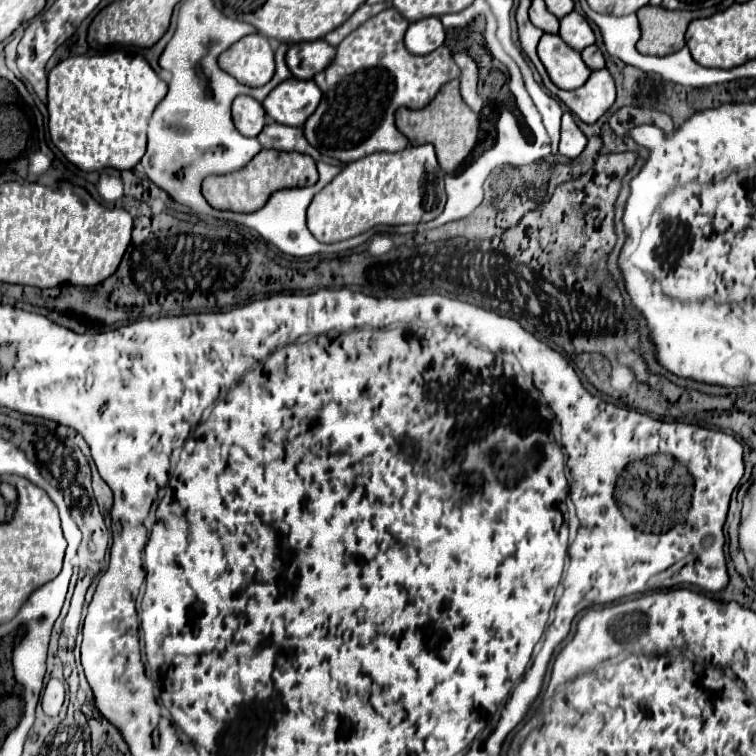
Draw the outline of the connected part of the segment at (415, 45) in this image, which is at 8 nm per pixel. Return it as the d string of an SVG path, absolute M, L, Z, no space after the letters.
M425 17L409 25L405 33L405 47L413 55L427 55L445 41L445 27L439 17Z

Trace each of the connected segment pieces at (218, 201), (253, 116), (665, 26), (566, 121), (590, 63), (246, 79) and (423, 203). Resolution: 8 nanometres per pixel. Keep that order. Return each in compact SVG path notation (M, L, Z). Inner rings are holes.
M259 151L243 169L219 177L207 177L203 181L203 197L213 209L227 209L227 211L241 211L253 213L261 209L271 193L277 189L287 187L303 187L317 183L317 169L315 161L303 153L279 153L279 151Z
M247 95L233 99L233 123L245 137L257 137L265 127L265 109L259 101Z
M645 5L637 11L641 25L641 39L637 51L643 55L669 55L685 45L685 29L691 21L699 17L709 17L715 13L711 9L699 11L667 11L663 7Z
M563 113L563 123L561 123L561 141L559 141L559 153L575 159L577 155L581 155L581 151L585 149L587 137L581 133L581 129L577 127L577 123L573 121L571 113Z
M591 45L591 47L583 49L583 51L581 51L581 57L583 57L585 65L587 65L589 69L593 69L593 71L597 71L597 69L603 69L603 67L605 67L603 53L597 49L597 45Z
M247 35L219 55L219 67L249 87L271 81L275 71L273 47L265 35Z
M409 145L401 153L373 153L353 161L323 187L307 209L307 227L321 243L351 239L375 225L427 223L445 207L443 173L433 145Z

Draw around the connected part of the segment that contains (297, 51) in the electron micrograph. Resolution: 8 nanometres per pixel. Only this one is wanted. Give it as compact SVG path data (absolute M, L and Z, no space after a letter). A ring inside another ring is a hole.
M317 39L311 43L295 43L287 55L287 67L297 79L313 79L319 71L331 65L335 57L335 47L331 47L325 39Z

